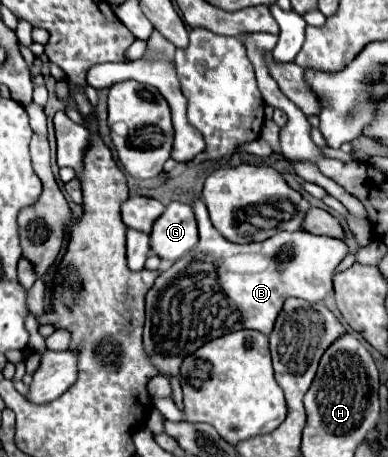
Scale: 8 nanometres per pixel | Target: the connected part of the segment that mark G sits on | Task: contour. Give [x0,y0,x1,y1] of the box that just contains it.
[151,201,199,263]

